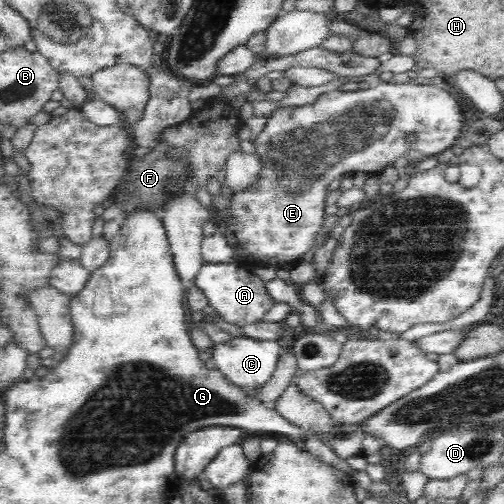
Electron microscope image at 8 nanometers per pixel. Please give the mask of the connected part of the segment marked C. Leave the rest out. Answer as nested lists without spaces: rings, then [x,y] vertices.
[[[244,336],[233,337],[232,340],[223,341],[222,344],[214,344],[214,352],[211,357],[226,380],[246,392],[251,392],[251,389],[259,389],[272,378],[272,374],[278,366],[280,354],[282,354],[282,346],[277,341],[254,340]]]

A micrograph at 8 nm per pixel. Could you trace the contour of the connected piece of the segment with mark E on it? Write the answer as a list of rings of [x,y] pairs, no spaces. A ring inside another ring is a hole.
[[[412,80],[407,83],[398,82],[382,82],[376,86],[376,88],[369,88],[368,90],[356,90],[356,92],[341,92],[340,90],[334,90],[333,92],[328,92],[318,96],[318,99],[313,104],[308,104],[302,107],[288,107],[288,108],[277,108],[270,114],[267,118],[267,122],[263,130],[256,135],[254,146],[256,154],[261,160],[262,168],[260,176],[258,176],[258,182],[256,185],[251,185],[250,188],[246,188],[244,192],[234,192],[230,202],[229,209],[227,210],[229,216],[226,219],[226,215],[222,214],[222,211],[216,210],[216,215],[222,218],[222,222],[225,222],[224,230],[233,230],[234,237],[238,242],[239,247],[250,252],[252,259],[264,260],[264,262],[269,262],[271,265],[276,265],[277,268],[287,268],[290,269],[298,262],[301,262],[302,255],[310,249],[314,249],[316,246],[316,237],[318,232],[324,230],[323,220],[325,219],[324,214],[324,198],[328,194],[328,184],[332,180],[342,179],[342,174],[344,172],[365,172],[371,175],[377,175],[382,168],[386,166],[393,166],[394,161],[398,160],[400,156],[404,156],[406,152],[410,149],[415,149],[424,154],[424,156],[436,156],[440,152],[452,148],[454,143],[459,142],[458,137],[460,132],[462,132],[462,126],[464,126],[464,116],[462,115],[462,110],[460,104],[456,101],[454,96],[446,92],[444,88],[440,88],[435,85],[425,85],[423,83],[415,82]],[[415,133],[417,139],[409,145],[406,143],[406,134]]]

